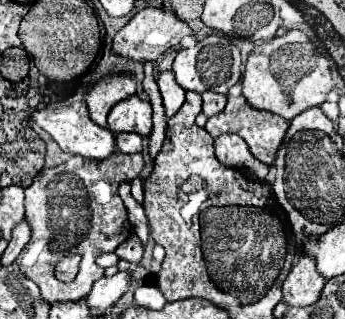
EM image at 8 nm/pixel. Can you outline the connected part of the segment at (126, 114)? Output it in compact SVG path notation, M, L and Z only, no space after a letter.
M134 95L115 104L107 122L111 132L137 132L149 136L152 130L152 108L148 101Z

